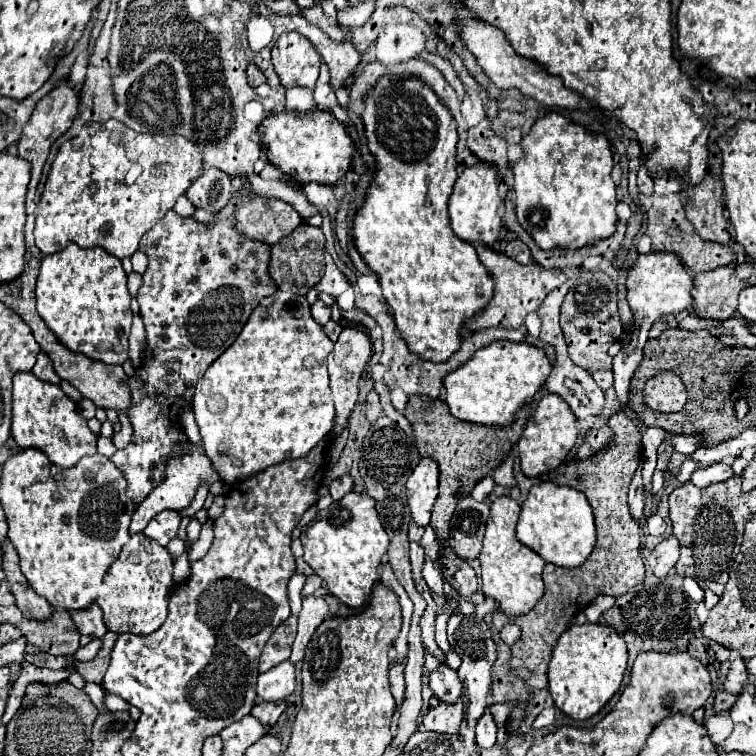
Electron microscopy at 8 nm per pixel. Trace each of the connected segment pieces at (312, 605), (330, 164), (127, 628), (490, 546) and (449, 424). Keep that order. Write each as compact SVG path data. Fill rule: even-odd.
M308 596L302 602L302 612L298 616L298 634L292 644L290 662L296 664L304 658L304 648L310 642L314 630L320 626L320 622L328 616L328 604L320 596Z
M284 110L280 114L268 116L258 132L262 132L262 146L266 148L268 160L282 170L284 176L298 184L330 184L334 186L352 166L352 156L356 150L354 140L348 136L344 124L340 124L332 112L310 110L306 114Z
M136 532L122 548L118 560L110 566L100 586L96 604L104 612L104 624L116 634L152 634L158 630L168 616L168 598L174 586L172 580L174 556L166 546L160 546L154 538Z
M498 496L490 504L490 518L486 522L486 534L482 542L482 552L478 556L480 566L482 566L482 592L498 602L498 608L506 616L518 616L524 612L530 612L534 604L540 600L544 594L544 584L542 584L542 568L544 560L520 544L514 536L516 532L516 522L520 516L520 504L512 500L510 496Z
M414 394L408 398L404 416L412 424L418 452L422 458L428 456L436 460L440 466L440 494L436 500L436 508L432 510L430 524L432 528L436 528L436 538L442 546L448 544L448 538L450 538L448 526L450 526L450 518L454 514L456 504L472 492L476 482L492 474L492 470L498 464L502 464L510 448L520 440L526 418L530 416L530 410L532 410L532 404L524 408L524 412L520 414L520 420L516 420L512 428L484 428L480 424L468 424L462 420L456 420L448 412L448 406L442 398L428 398L420 394Z

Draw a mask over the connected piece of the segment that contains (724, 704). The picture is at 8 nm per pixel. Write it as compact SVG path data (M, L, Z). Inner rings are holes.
M720 690L720 692L716 694L716 698L714 698L714 710L716 710L716 712L730 710L732 704L736 704L736 700L738 700L736 694L730 694L730 692L726 692L726 690Z

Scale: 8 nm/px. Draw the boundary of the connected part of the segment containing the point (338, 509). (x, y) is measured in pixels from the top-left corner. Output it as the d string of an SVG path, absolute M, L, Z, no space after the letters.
M348 492L342 500L318 512L314 524L306 530L302 548L304 562L324 580L330 594L338 596L350 608L360 608L368 602L372 586L378 580L378 566L388 548L388 534L382 528L374 500L366 494Z

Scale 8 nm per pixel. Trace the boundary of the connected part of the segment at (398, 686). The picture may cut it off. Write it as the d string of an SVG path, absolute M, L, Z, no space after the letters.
M394 664L390 668L390 692L396 700L396 708L402 706L404 700L404 664Z

